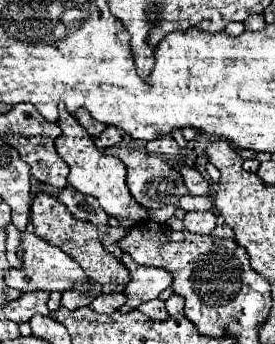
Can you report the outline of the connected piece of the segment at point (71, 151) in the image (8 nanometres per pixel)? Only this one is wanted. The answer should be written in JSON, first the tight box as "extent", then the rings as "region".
{"extent":[56,112,148,224],"region":[[[60,112],[60,128],[62,128],[62,136],[56,138],[56,150],[60,154],[60,158],[68,164],[70,174],[68,174],[68,182],[70,186],[74,186],[78,192],[82,194],[90,194],[94,196],[100,206],[106,210],[106,214],[114,216],[114,218],[128,218],[134,224],[142,222],[148,218],[148,210],[144,210],[134,196],[130,194],[128,186],[126,186],[126,168],[124,164],[114,158],[114,156],[106,156],[102,152],[96,150],[96,146],[92,144],[92,138],[88,132],[84,132],[82,126],[78,126],[76,122],[64,122],[64,120],[74,120],[74,116],[70,116],[68,112]]]}

